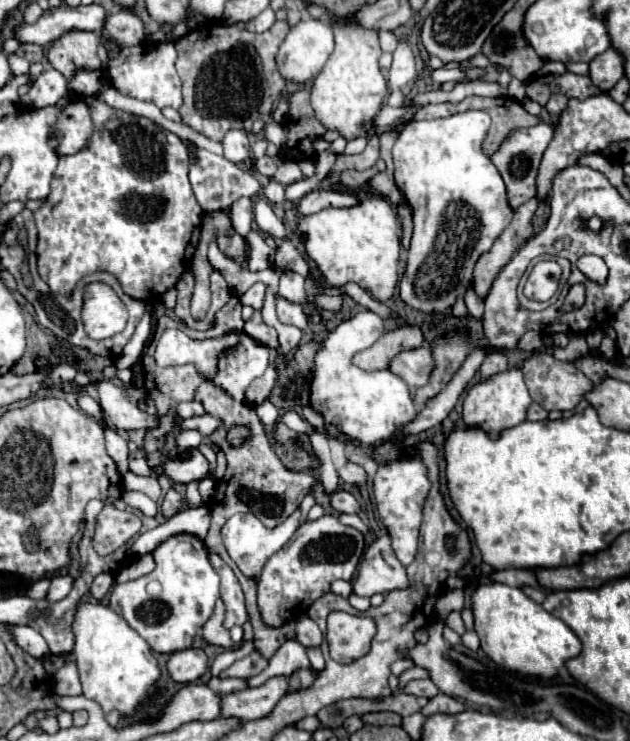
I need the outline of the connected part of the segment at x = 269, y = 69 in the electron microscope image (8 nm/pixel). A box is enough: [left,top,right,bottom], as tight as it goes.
[175,21,289,141]

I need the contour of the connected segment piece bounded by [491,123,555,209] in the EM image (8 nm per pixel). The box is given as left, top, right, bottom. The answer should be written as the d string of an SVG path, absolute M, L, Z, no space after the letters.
M537 123L535 127L529 129L517 129L513 131L497 149L497 153L493 153L491 161L493 165L499 169L505 185L507 185L507 197L509 197L509 205L513 209L517 209L519 205L527 203L531 197L535 197L537 187L535 187L535 179L537 179L537 169L543 157L543 151L547 149L549 141L553 139L553 123Z

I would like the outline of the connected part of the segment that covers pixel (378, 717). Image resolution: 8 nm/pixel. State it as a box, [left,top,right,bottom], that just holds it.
[363,711,401,725]

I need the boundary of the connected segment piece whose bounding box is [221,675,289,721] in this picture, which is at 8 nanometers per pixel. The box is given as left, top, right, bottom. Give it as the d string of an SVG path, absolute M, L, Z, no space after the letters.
M271 677L261 687L247 687L237 693L221 697L223 717L241 717L253 721L269 715L275 703L289 691L289 677Z

